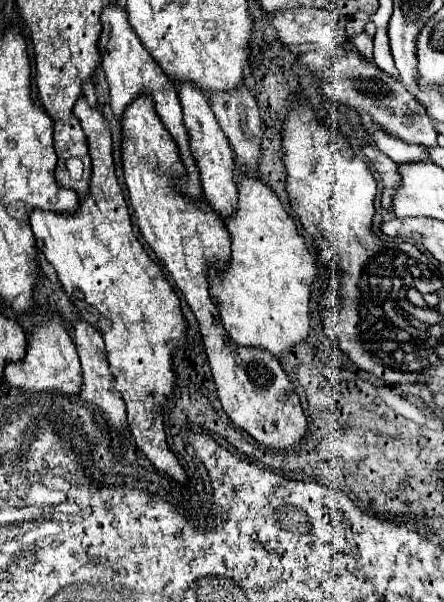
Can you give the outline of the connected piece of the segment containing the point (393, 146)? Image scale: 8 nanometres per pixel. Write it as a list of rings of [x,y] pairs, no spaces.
[[[365,125],[367,135],[373,139],[373,145],[379,147],[387,157],[391,157],[395,163],[407,163],[407,161],[425,161],[427,149],[421,145],[409,145],[389,133],[385,133],[379,125]]]

